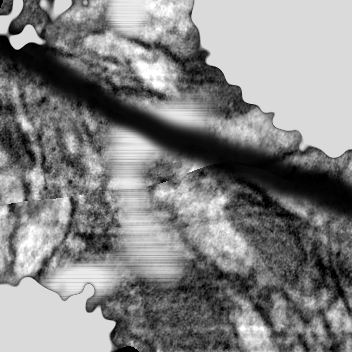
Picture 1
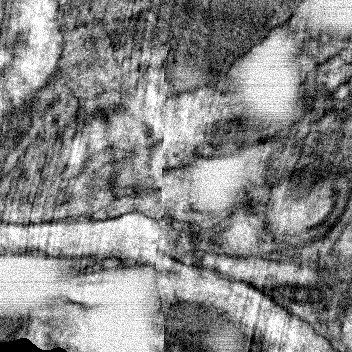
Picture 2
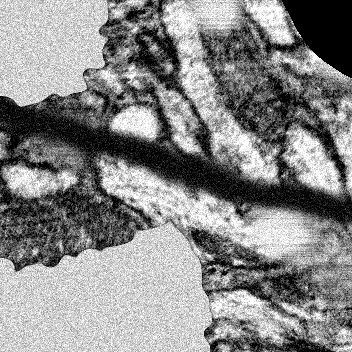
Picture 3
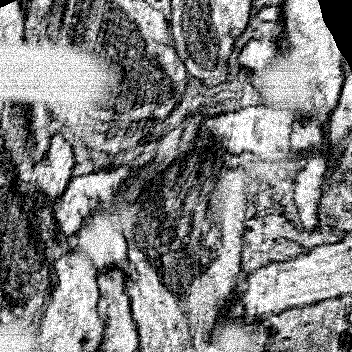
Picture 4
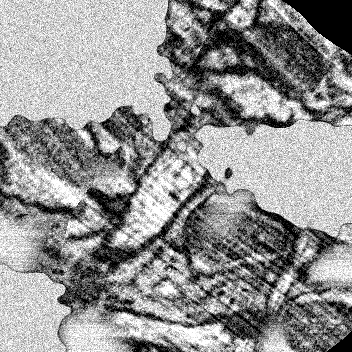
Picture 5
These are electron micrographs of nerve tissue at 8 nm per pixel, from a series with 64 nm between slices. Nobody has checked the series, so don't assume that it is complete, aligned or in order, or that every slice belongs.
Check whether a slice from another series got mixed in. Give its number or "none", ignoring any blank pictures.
none

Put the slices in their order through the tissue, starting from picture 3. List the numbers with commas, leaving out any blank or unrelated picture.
3, 2, 1, 5, 4

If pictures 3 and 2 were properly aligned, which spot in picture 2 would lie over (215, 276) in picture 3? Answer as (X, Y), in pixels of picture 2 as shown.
(62, 90)

